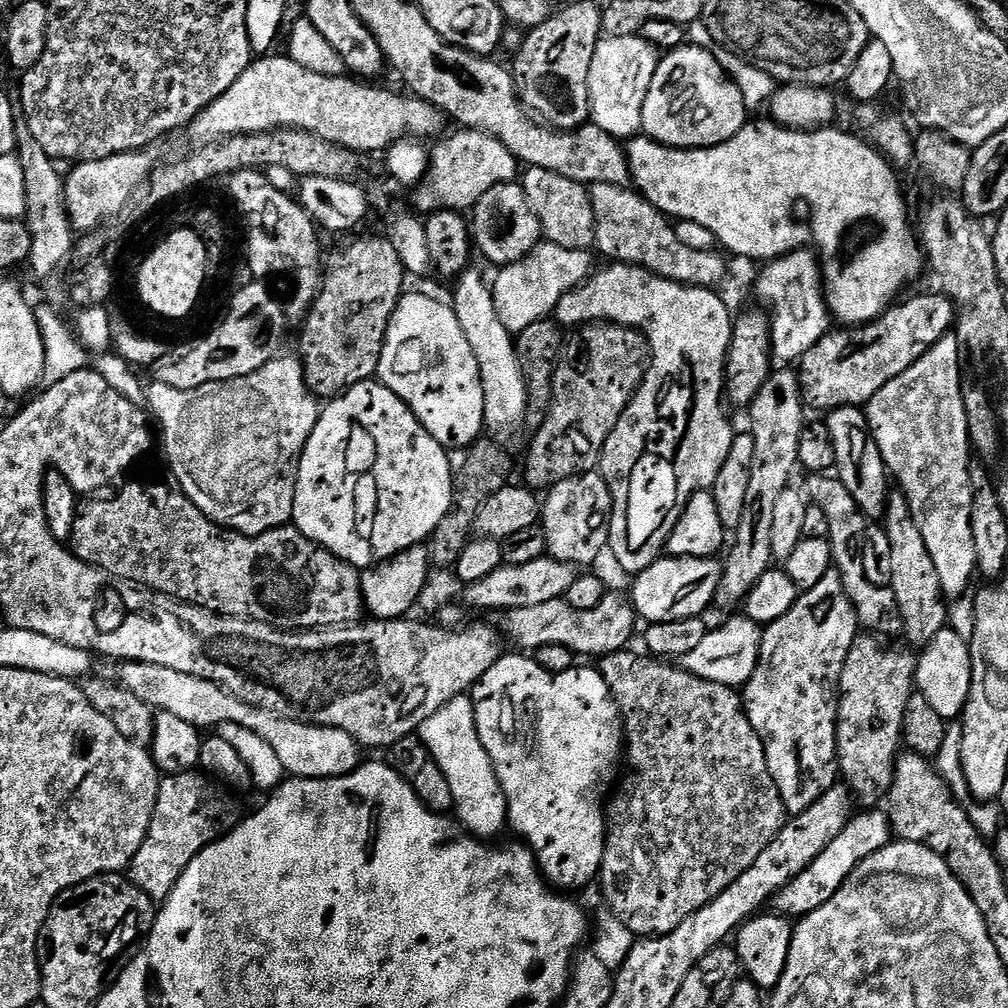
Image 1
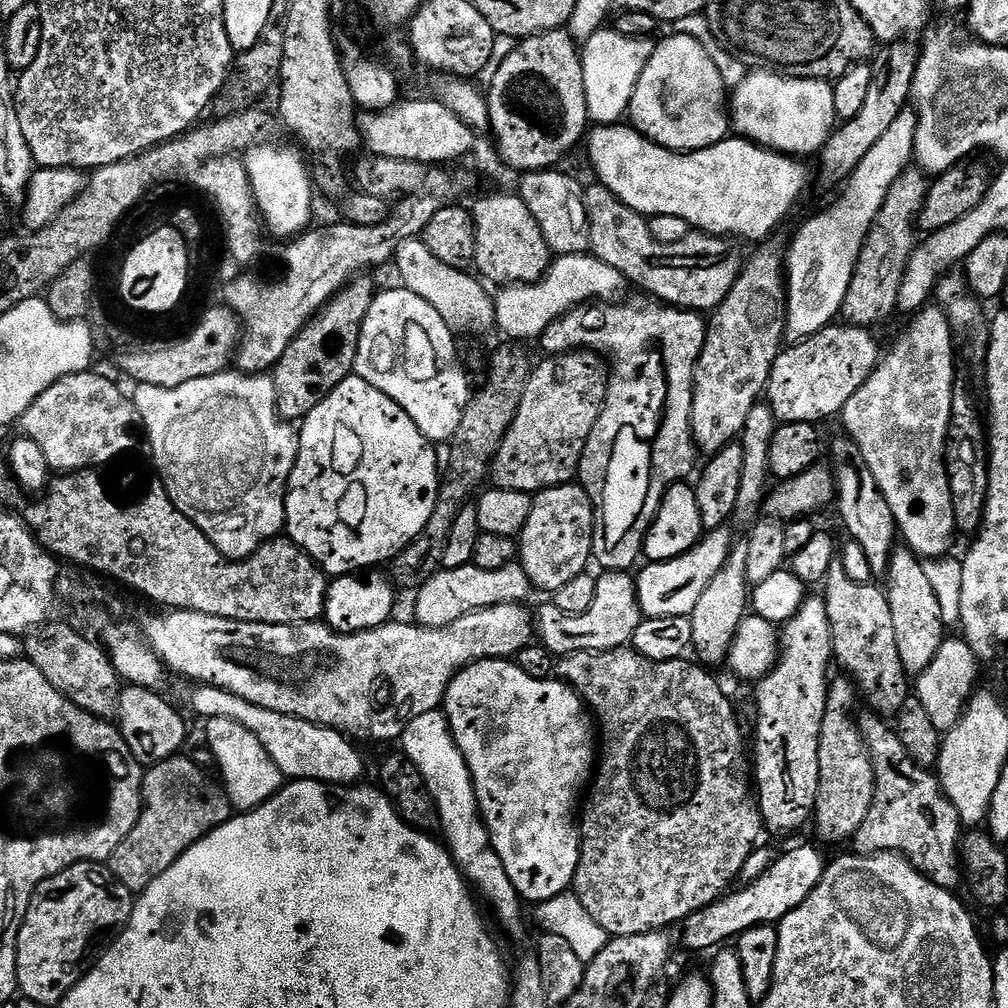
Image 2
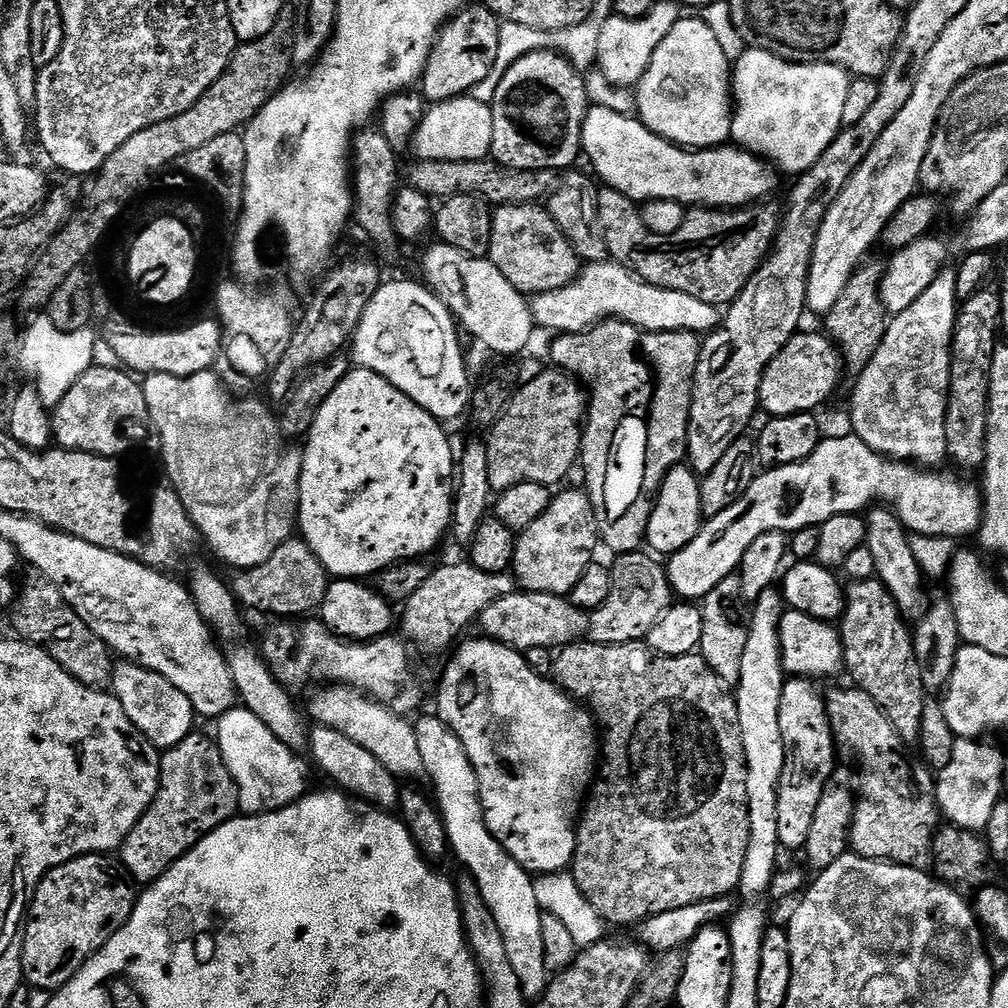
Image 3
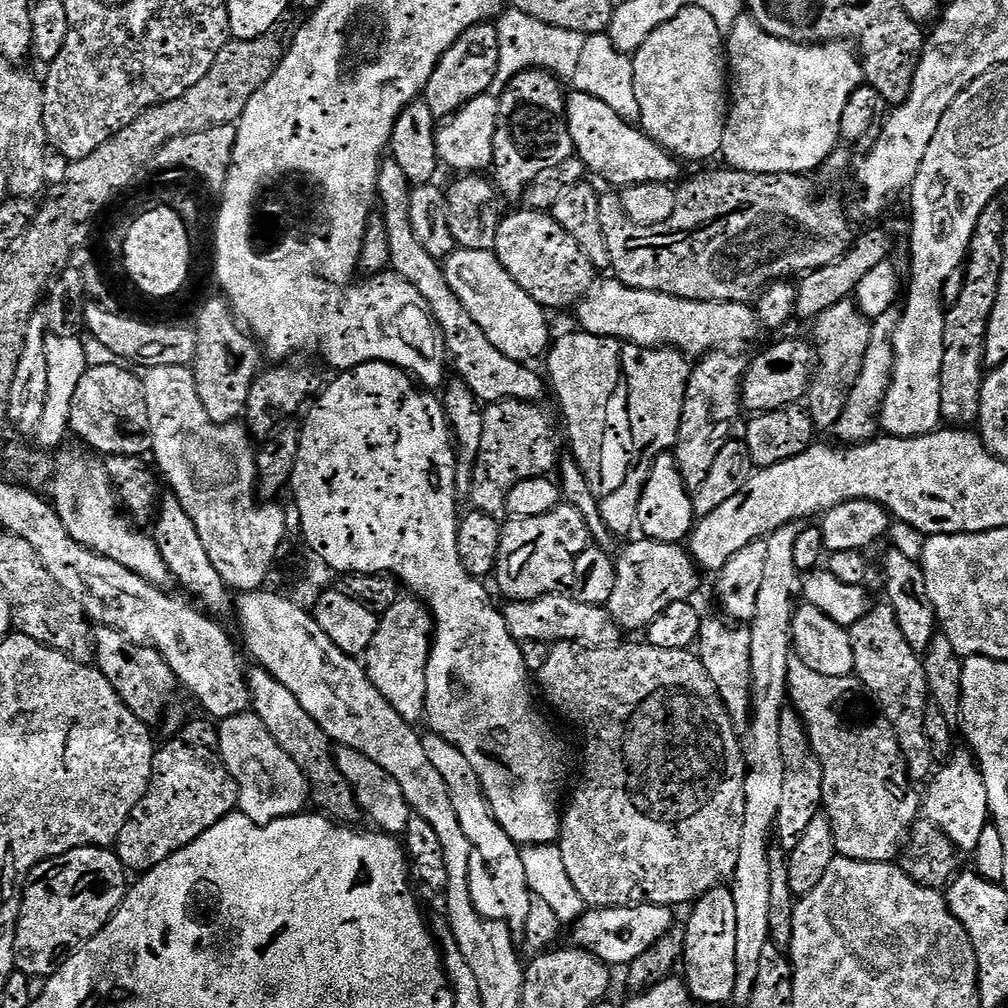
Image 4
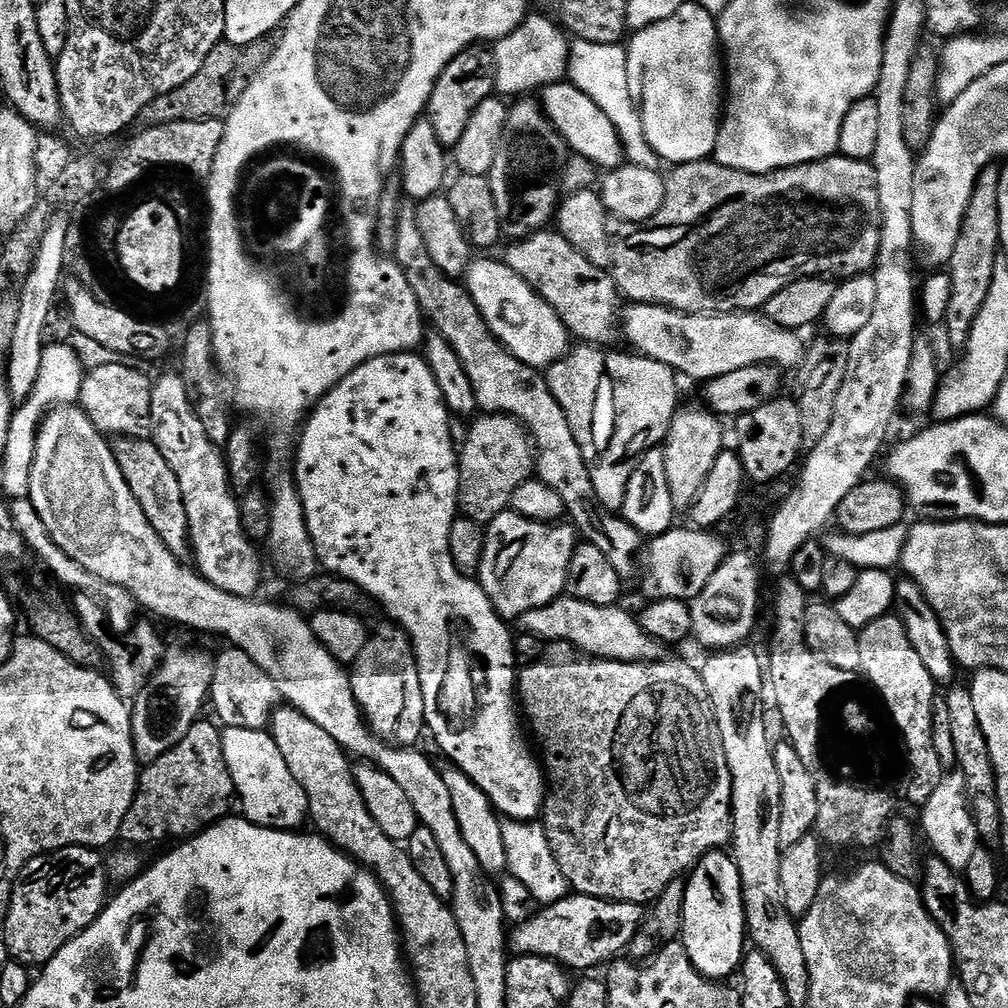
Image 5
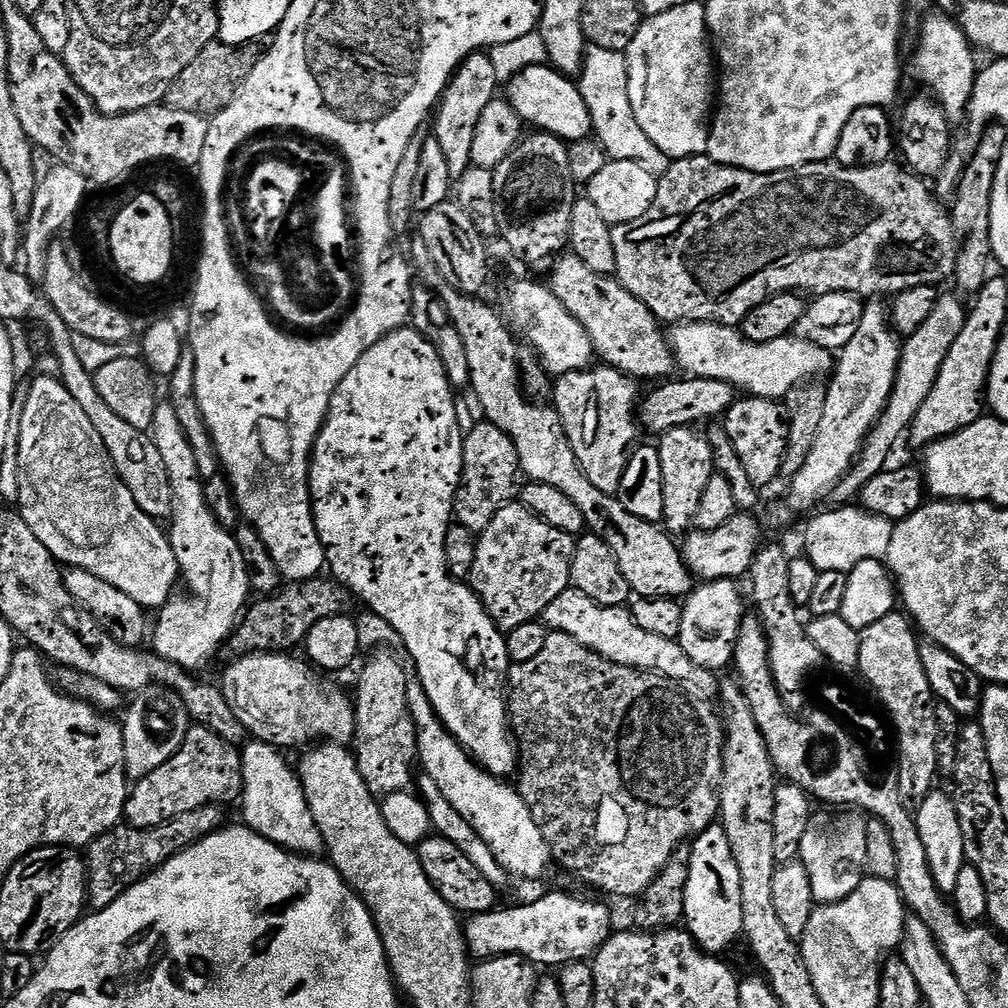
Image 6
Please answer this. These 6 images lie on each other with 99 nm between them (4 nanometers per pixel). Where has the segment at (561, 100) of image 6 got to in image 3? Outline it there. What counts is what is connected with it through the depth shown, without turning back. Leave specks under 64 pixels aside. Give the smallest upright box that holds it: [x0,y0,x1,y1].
[580,107,777,210]

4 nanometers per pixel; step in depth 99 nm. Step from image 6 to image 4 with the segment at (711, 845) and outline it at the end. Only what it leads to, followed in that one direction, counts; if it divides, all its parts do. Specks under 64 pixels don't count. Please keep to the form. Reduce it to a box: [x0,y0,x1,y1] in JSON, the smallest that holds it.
[682,886,738,1005]

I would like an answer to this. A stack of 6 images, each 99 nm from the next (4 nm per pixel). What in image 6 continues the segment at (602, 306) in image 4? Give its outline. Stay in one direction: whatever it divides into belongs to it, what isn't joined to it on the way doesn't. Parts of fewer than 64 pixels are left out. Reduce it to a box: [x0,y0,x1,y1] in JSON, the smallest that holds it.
[670,322,834,400]

